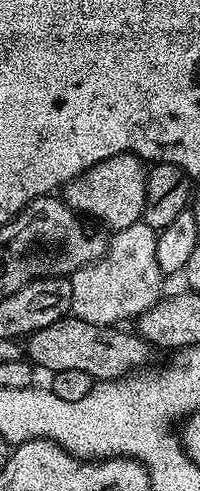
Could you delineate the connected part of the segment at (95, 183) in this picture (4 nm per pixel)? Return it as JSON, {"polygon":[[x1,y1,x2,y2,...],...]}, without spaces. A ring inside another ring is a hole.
{"polygon":[[137,154,109,156,76,178,70,178,61,188,61,197,76,214,86,216,112,231,129,228,141,221,145,208,148,167,143,166,143,162,144,159]]}

